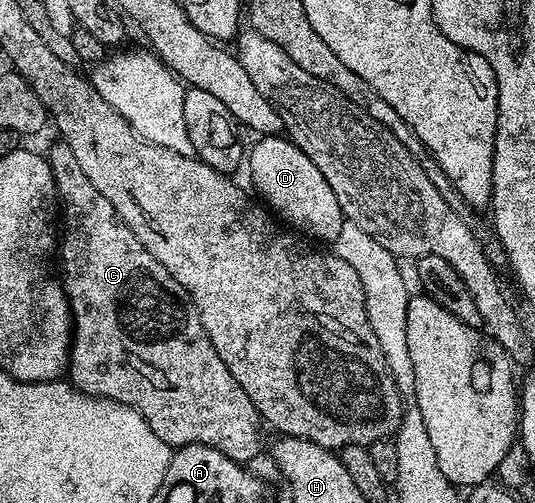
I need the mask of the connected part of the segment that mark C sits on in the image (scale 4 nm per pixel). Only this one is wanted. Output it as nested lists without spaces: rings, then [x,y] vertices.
[[[58,141],[58,144],[51,151],[48,151],[48,158],[58,190],[60,215],[61,218],[62,215],[66,218],[66,224],[63,227],[61,224],[60,227],[60,259],[62,255],[60,282],[66,288],[66,298],[70,301],[70,314],[72,316],[69,382],[73,383],[79,391],[84,391],[88,395],[99,395],[102,399],[111,399],[136,409],[136,413],[140,413],[144,417],[144,421],[148,421],[152,433],[156,433],[156,437],[160,437],[160,441],[167,443],[171,449],[199,443],[200,445],[208,445],[212,449],[220,449],[220,453],[224,453],[224,457],[228,457],[232,461],[243,465],[250,464],[256,456],[263,454],[264,451],[264,443],[262,447],[264,420],[252,405],[248,393],[244,393],[244,389],[240,389],[240,381],[236,381],[236,377],[232,377],[228,365],[224,365],[224,361],[220,361],[220,353],[216,353],[216,345],[212,345],[212,341],[200,321],[200,313],[190,299],[190,294],[180,285],[180,281],[176,281],[176,277],[172,277],[172,273],[168,273],[168,269],[164,269],[164,265],[160,265],[160,261],[156,261],[156,257],[152,257],[152,253],[148,253],[148,249],[144,249],[144,245],[138,240],[136,233],[132,233],[132,229],[128,229],[128,225],[124,225],[124,221],[118,216],[116,209],[112,209],[108,197],[103,197],[92,185],[92,181],[88,181],[88,176],[80,170],[76,156],[73,155],[72,149],[68,149],[66,142]]]

